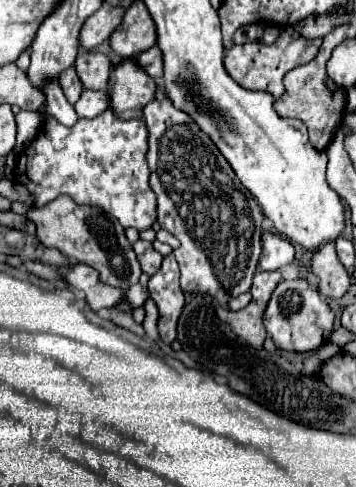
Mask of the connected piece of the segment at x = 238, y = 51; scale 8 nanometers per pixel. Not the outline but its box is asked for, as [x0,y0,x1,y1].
[225,25,322,99]

